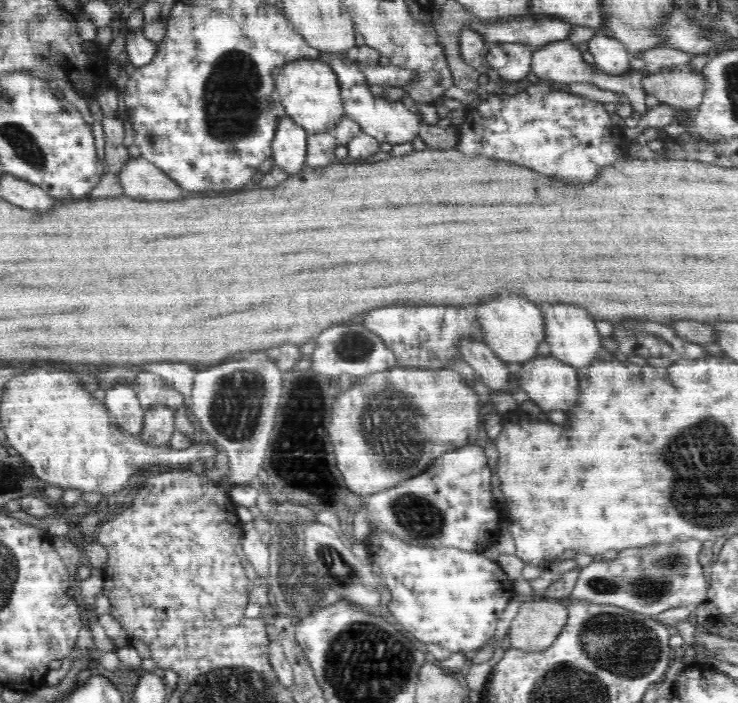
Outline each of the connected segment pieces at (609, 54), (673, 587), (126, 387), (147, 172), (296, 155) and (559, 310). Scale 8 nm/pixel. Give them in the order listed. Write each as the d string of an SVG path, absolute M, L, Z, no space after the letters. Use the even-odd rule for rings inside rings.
M596 34L588 40L588 50L596 61L597 70L610 75L630 74L631 55L615 38Z
M690 540L683 541L682 544L653 543L622 550L613 560L593 561L582 568L569 598L594 604L609 604L650 618L655 618L668 608L698 605L708 599L708 575L704 574L706 568L700 566L698 561L702 548L700 541Z
M130 384L112 385L106 391L106 405L110 416L120 428L134 435L140 434L143 429L145 410Z
M138 157L131 159L117 174L122 195L134 199L147 200L180 200L188 192L174 182L152 162Z
M285 114L271 144L275 167L282 168L291 176L300 173L306 167L308 135L304 128Z
M546 304L541 312L546 330L544 340L550 346L552 357L577 369L587 367L596 359L596 352L602 348L602 336L595 325L596 320L588 311L572 304Z

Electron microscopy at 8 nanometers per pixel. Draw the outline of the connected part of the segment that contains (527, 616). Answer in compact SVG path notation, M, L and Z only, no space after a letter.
M543 596L520 604L508 640L513 648L537 652L552 646L567 623L567 608L558 599Z

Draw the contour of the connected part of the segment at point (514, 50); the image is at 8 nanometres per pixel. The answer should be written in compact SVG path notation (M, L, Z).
M500 43L508 57L504 68L498 69L498 75L504 82L520 81L532 70L532 56L534 50L524 44Z

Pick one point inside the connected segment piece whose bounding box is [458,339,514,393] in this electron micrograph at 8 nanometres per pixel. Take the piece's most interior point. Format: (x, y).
(492, 371)

